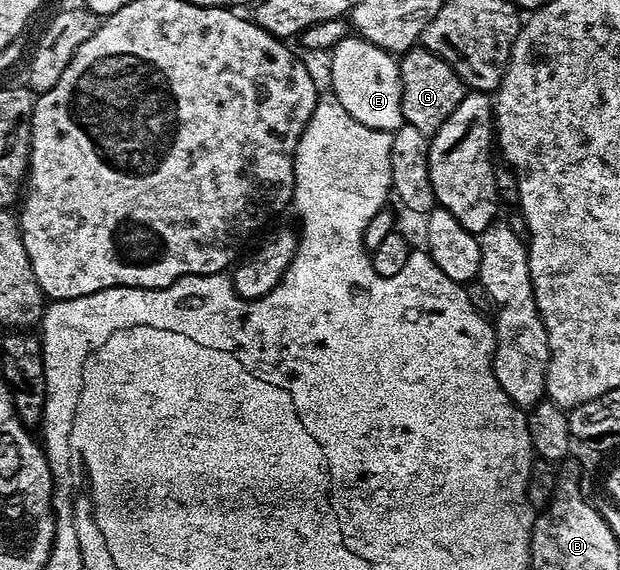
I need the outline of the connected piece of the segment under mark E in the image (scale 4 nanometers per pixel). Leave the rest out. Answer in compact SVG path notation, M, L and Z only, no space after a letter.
M356 35L342 38L332 50L331 87L334 100L349 115L375 130L396 132L403 126L403 86L398 60L390 52Z

